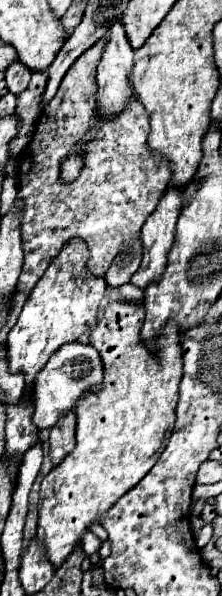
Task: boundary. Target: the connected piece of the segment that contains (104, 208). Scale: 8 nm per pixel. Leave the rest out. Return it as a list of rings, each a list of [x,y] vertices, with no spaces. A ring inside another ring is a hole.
[[[100,39],[68,69],[58,93],[36,119],[32,141],[16,163],[24,249],[24,267],[16,291],[24,295],[30,295],[52,259],[74,237],[88,245],[90,259],[86,273],[104,277],[120,247],[140,239],[140,227],[156,209],[170,183],[168,161],[150,155],[146,147],[150,123],[138,99],[128,103],[114,119],[100,119],[96,105],[96,65],[102,47],[104,41]],[[80,141],[88,141],[84,145],[82,173],[76,181],[64,183],[60,181],[60,165],[72,151],[80,149]]]

